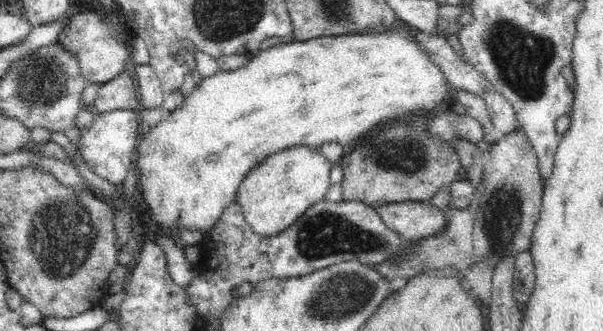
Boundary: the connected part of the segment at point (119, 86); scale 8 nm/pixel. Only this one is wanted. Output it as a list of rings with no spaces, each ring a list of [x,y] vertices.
[[[125,70],[109,82],[100,85],[91,104],[91,110],[99,114],[119,109],[139,110],[137,94],[133,76]]]

